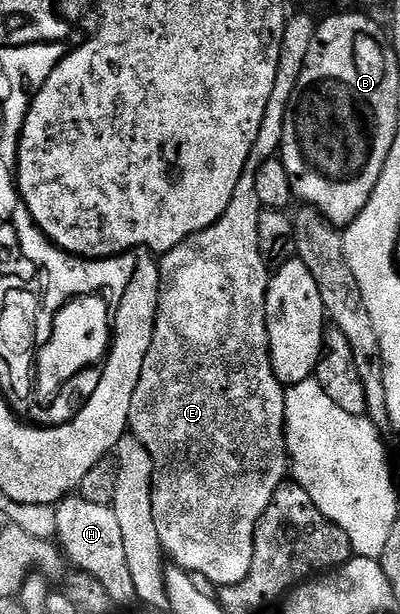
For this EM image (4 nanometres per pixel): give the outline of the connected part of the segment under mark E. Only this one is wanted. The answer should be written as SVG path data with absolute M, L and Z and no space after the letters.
M296 16L284 25L284 45L280 47L278 58L278 72L274 78L274 90L270 94L270 102L266 106L266 114L262 118L262 126L254 146L250 150L250 158L242 170L242 178L238 178L238 186L234 186L234 198L230 198L230 206L226 206L226 214L214 222L206 230L186 238L174 250L163 253L159 257L160 266L160 297L158 298L158 314L154 322L154 338L150 342L150 350L146 354L146 362L142 362L142 378L138 378L138 386L134 386L134 398L130 398L130 414L128 415L128 427L131 435L146 446L153 462L152 474L152 513L154 514L154 527L157 528L160 541L164 547L167 559L177 568L191 572L201 581L209 580L215 586L237 584L250 574L250 562L254 562L254 530L258 518L270 506L270 498L274 498L274 490L278 490L280 484L285 483L290 472L288 458L288 443L284 437L284 393L285 385L272 369L272 359L268 349L268 327L266 326L266 294L270 270L266 262L262 262L262 254L258 254L258 218L261 214L258 194L254 190L254 174L262 162L273 159L279 153L282 142L282 126L284 115L288 109L288 99L292 93L292 85L296 83L304 68L304 59L308 53L308 47L312 45L314 20L308 16Z

